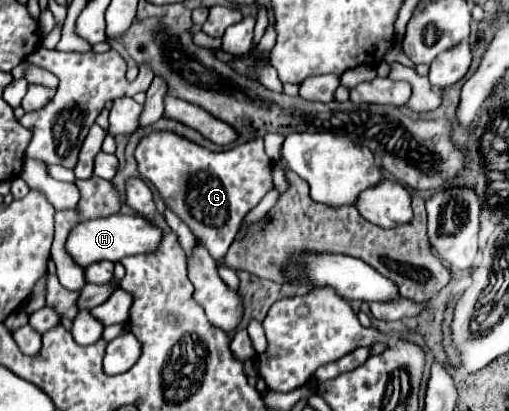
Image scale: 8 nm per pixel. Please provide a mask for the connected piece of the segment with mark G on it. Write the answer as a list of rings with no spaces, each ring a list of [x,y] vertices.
[[[154,131],[134,151],[140,175],[156,185],[172,211],[206,243],[218,261],[226,255],[244,217],[272,189],[272,161],[264,153],[262,139],[254,137],[228,151],[208,151],[176,133]]]

